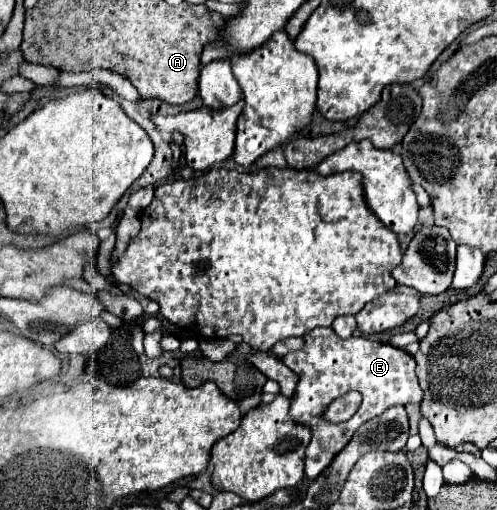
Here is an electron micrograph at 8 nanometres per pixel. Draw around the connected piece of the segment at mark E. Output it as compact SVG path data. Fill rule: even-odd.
M313 328L304 336L305 346L297 352L287 354L283 360L285 364L299 376L299 386L295 396L291 398L291 412L289 420L303 422L311 426L313 440L307 448L305 456L305 476L309 480L317 478L321 470L329 466L335 454L353 438L357 428L367 420L379 416L389 406L405 406L405 404L419 404L423 392L419 388L415 376L415 360L401 348L391 344L373 342L363 336L339 338L333 328ZM349 390L359 390L363 396L363 404L343 424L329 424L321 418L325 408L331 400L339 398Z

